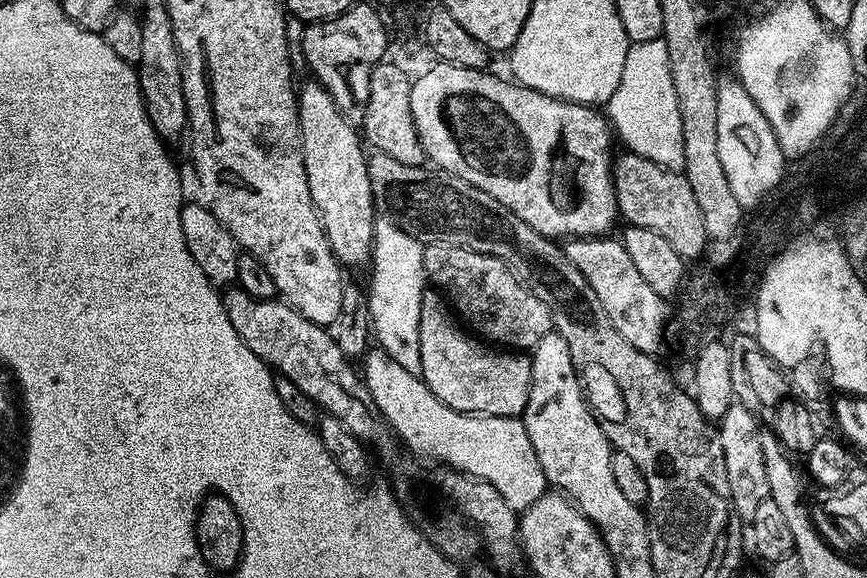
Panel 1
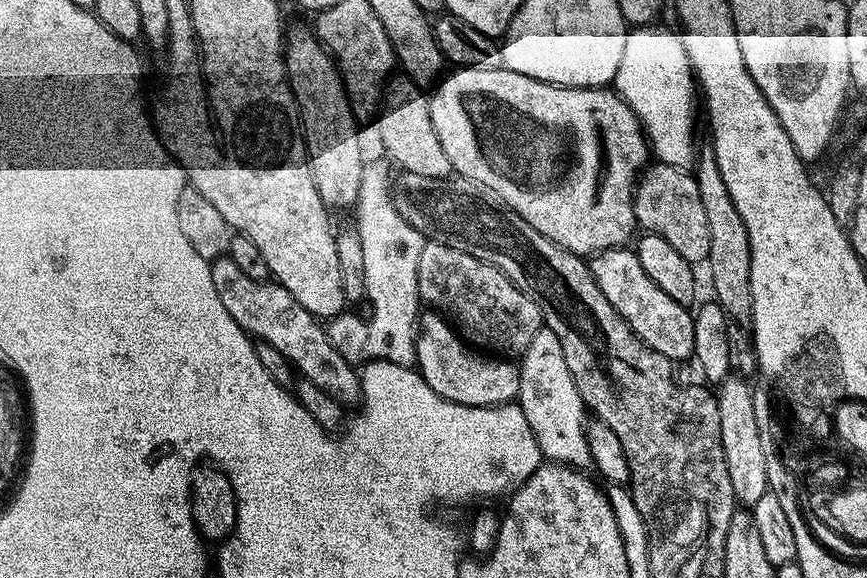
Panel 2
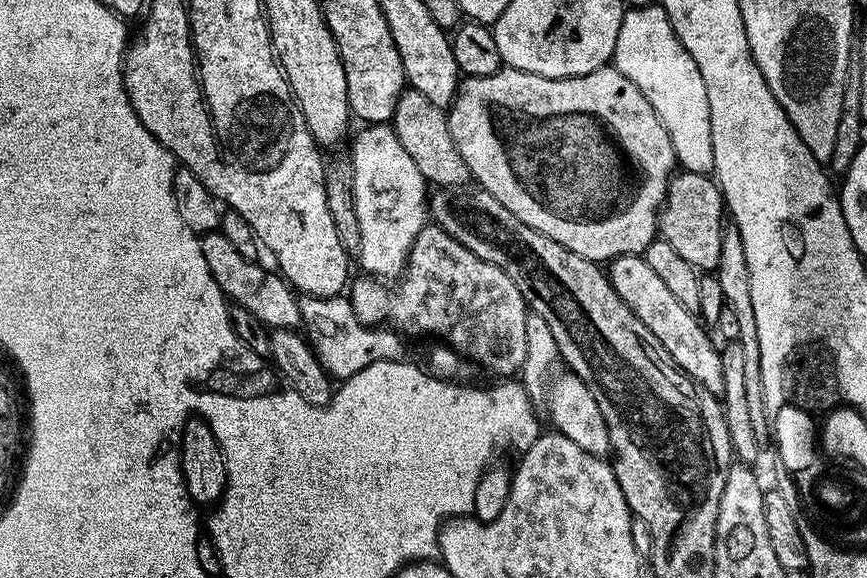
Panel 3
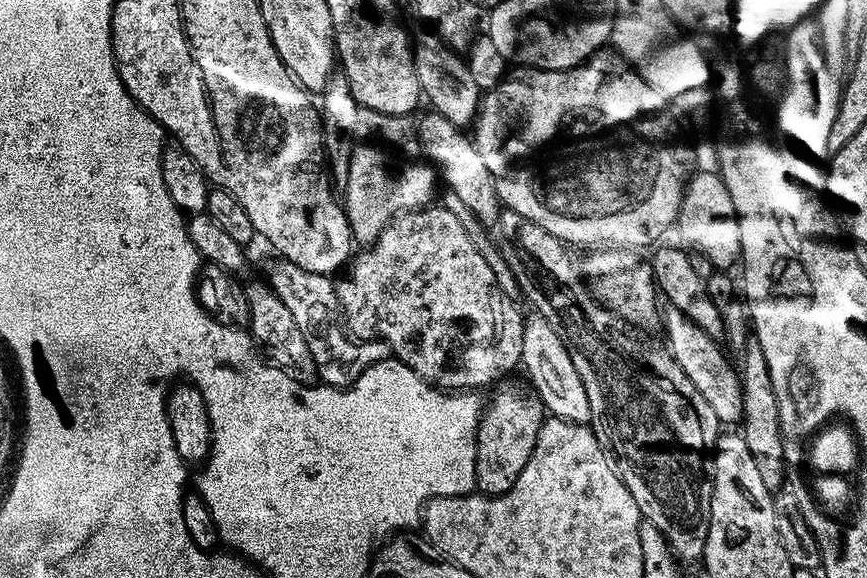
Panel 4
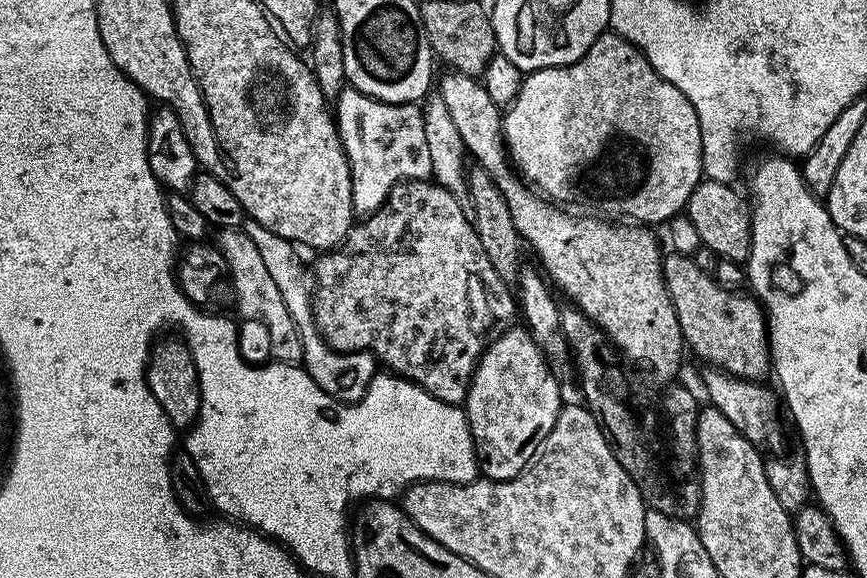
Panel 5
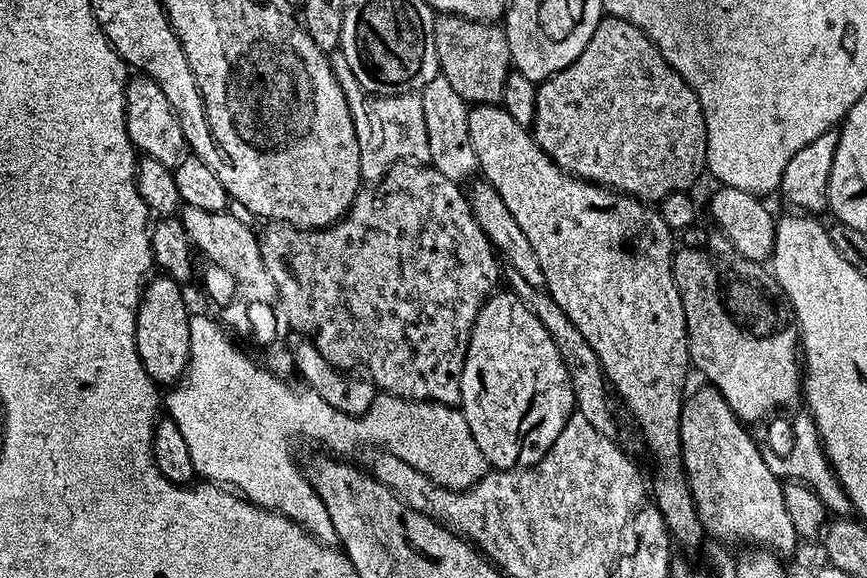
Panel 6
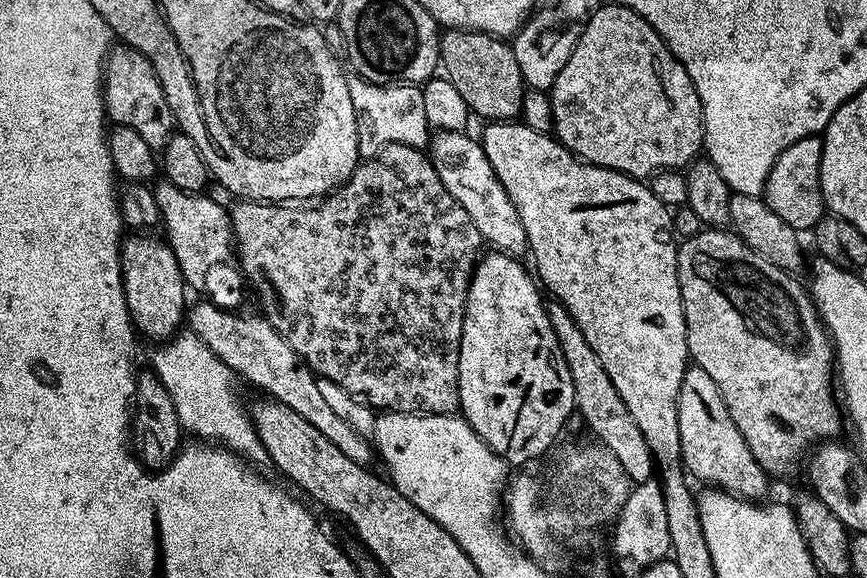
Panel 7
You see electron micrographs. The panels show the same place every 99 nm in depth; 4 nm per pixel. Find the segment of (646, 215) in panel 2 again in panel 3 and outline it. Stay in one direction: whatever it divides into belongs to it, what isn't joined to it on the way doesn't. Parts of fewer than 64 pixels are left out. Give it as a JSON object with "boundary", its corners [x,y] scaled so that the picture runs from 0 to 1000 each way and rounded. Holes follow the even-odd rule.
{"boundary":[[[781,296],[770,318],[766,355],[761,360],[759,401],[764,413],[773,419],[779,436],[791,446],[791,453],[796,453],[796,460],[800,460],[809,472],[825,472],[828,446],[833,443],[836,386],[835,339],[825,310],[820,303]]]}

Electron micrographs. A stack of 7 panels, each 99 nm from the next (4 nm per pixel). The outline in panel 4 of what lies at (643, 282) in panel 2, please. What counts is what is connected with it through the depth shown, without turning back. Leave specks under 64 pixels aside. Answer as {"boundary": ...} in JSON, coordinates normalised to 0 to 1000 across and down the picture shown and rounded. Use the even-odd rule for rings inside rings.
{"boundary":[[[772,526],[765,531],[761,561],[762,564],[765,561],[766,574],[770,585],[768,599],[772,609],[787,635],[788,645],[791,647],[796,661],[799,661],[800,668],[804,670],[810,689],[818,697],[832,735],[840,737],[844,730],[855,732],[858,720],[856,716],[856,675],[852,642],[835,616],[827,597],[829,593],[790,550],[790,545],[781,531]]]}

